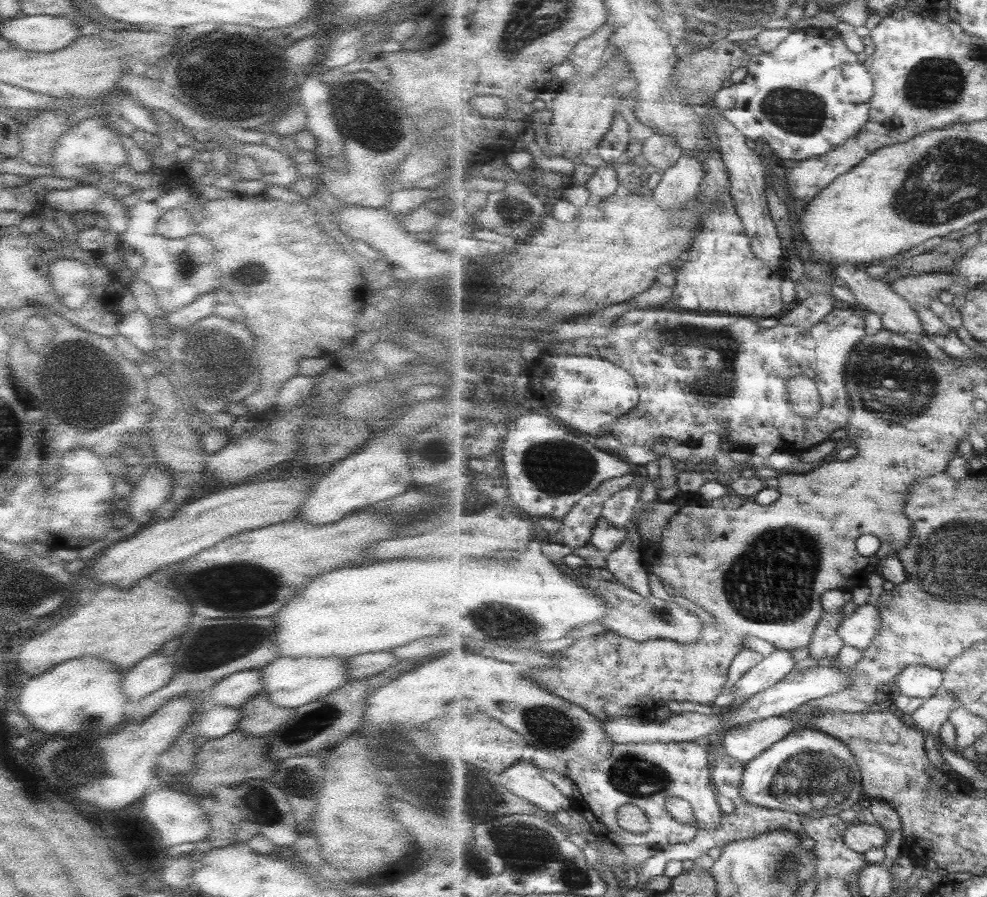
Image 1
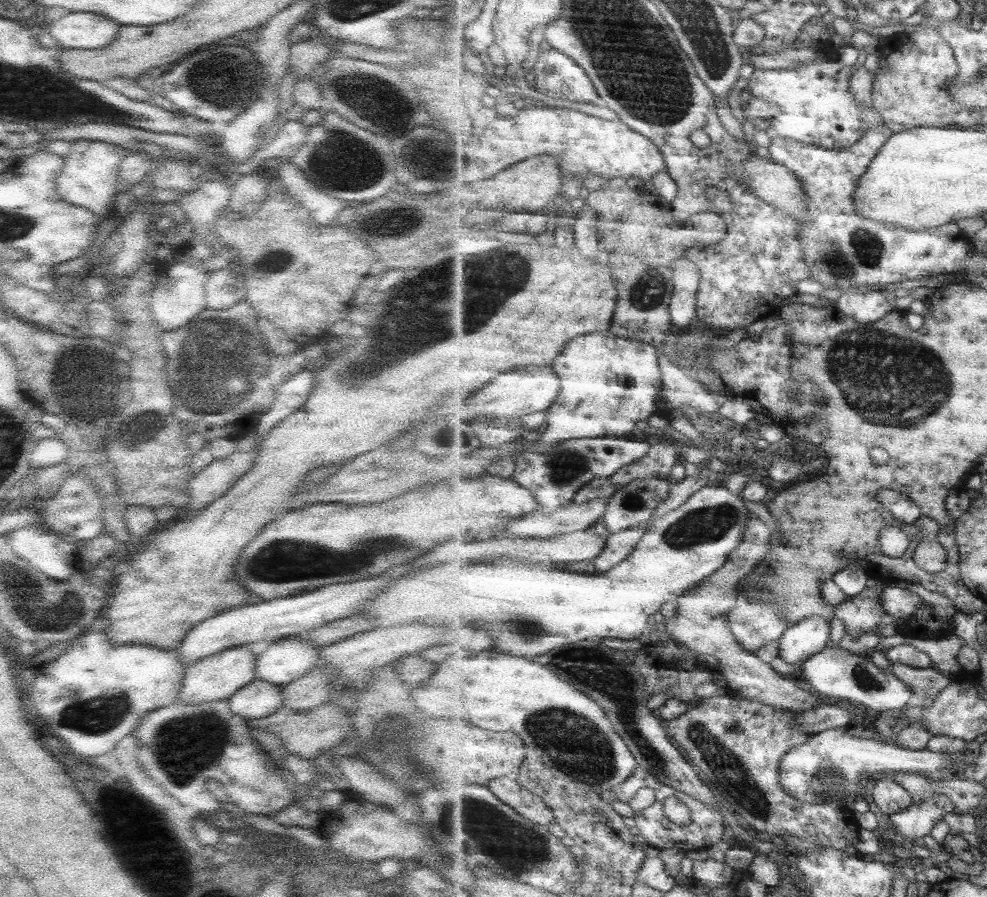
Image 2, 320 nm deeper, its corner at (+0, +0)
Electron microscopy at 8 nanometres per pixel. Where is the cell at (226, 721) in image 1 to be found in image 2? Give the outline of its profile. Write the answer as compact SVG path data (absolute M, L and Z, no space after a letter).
M254 678L228 699L230 711L250 721L269 716L282 706L282 686Z

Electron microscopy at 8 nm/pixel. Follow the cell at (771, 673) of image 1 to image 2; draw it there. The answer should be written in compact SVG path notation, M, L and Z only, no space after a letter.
M821 615L790 626L779 640L779 657L789 664L804 663L831 641L831 626Z

